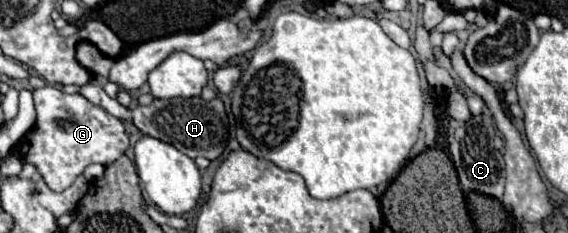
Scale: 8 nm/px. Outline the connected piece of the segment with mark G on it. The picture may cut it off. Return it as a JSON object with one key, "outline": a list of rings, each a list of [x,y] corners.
{"outline":[[[46,85],[42,89],[34,91],[34,103],[36,103],[36,113],[38,113],[36,125],[18,141],[16,153],[22,163],[30,163],[38,169],[38,173],[44,177],[46,185],[52,191],[64,191],[66,187],[70,187],[74,183],[74,179],[78,175],[82,175],[90,163],[102,163],[102,165],[112,163],[128,149],[128,135],[124,131],[122,121],[116,119],[114,115],[110,115],[106,109],[92,105],[78,93],[66,95],[60,89]]]}

